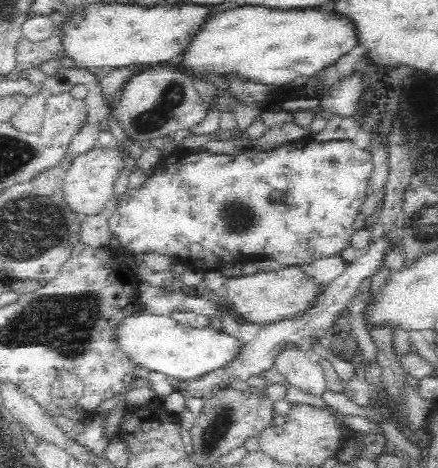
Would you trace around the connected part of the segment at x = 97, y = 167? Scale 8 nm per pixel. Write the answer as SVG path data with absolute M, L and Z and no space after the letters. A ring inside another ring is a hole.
M115 145L111 148L91 149L85 154L76 156L67 170L65 182L62 182L65 200L69 202L69 208L73 212L83 216L93 216L107 206L107 202L114 196L113 186L117 174L126 166L122 153L123 150L118 150Z

